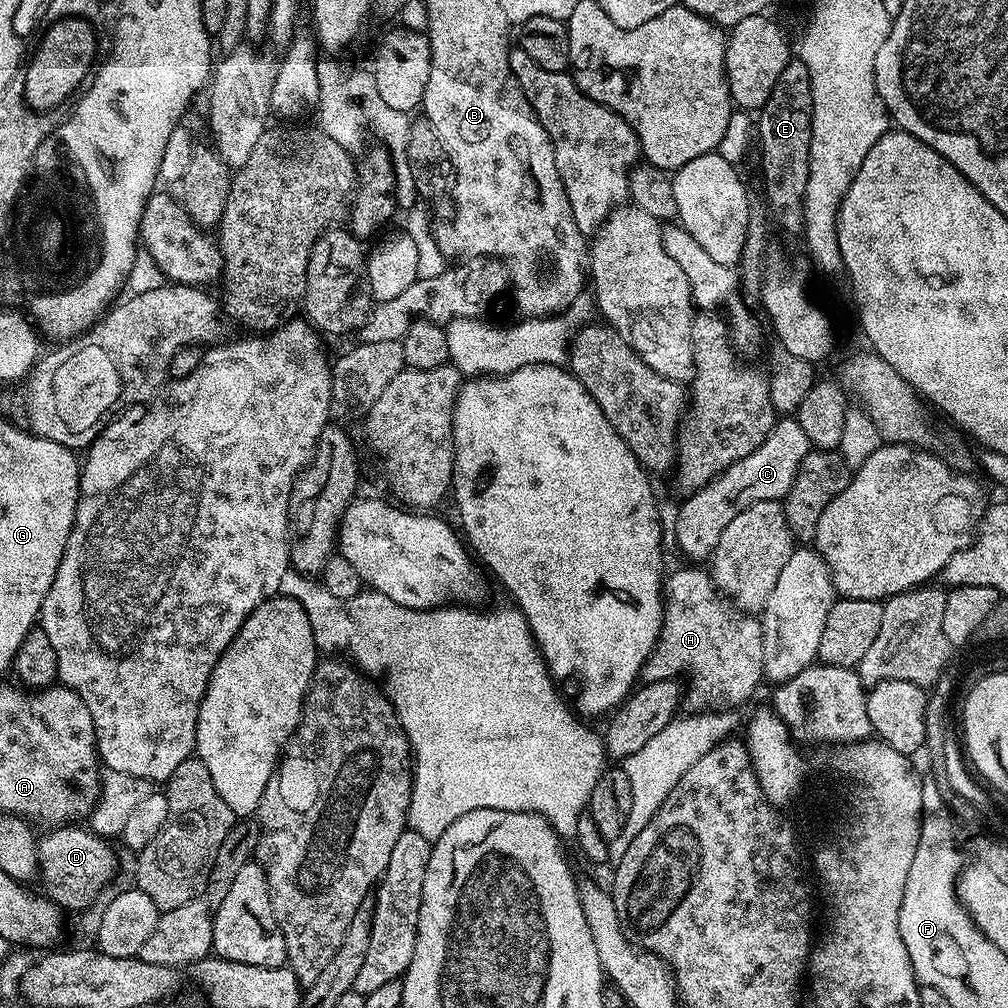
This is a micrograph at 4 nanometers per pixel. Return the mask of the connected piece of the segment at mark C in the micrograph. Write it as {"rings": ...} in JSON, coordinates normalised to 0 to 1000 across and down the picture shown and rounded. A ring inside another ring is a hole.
{"rings":[[[788,415],[771,416],[764,432],[747,448],[712,469],[700,482],[689,485],[684,491],[687,493],[675,500],[672,545],[687,555],[684,557],[701,557],[716,534],[716,526],[720,526],[736,506],[748,502],[748,498],[777,497],[803,447],[804,441],[794,420]]]}

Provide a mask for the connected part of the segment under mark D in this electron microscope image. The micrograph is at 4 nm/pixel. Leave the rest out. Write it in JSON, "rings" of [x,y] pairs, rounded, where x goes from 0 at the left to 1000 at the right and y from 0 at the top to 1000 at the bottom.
{"rings":[[[56,819],[48,825],[38,837],[40,846],[40,861],[42,862],[42,873],[49,877],[47,888],[61,902],[79,901],[83,903],[88,900],[87,897],[111,872],[115,869],[115,845],[110,841],[108,834],[104,830],[95,828],[94,825],[83,819]]]}

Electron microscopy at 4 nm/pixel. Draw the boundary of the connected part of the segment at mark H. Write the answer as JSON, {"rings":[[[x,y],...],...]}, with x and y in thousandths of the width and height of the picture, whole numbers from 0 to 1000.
{"rings":[[[683,563],[687,563],[677,563],[662,572],[661,614],[638,674],[646,677],[675,673],[687,663],[687,684],[681,687],[684,707],[697,707],[701,698],[717,690],[722,698],[738,698],[759,674],[758,625],[749,610],[723,602],[705,570],[694,564],[697,563]]]}

